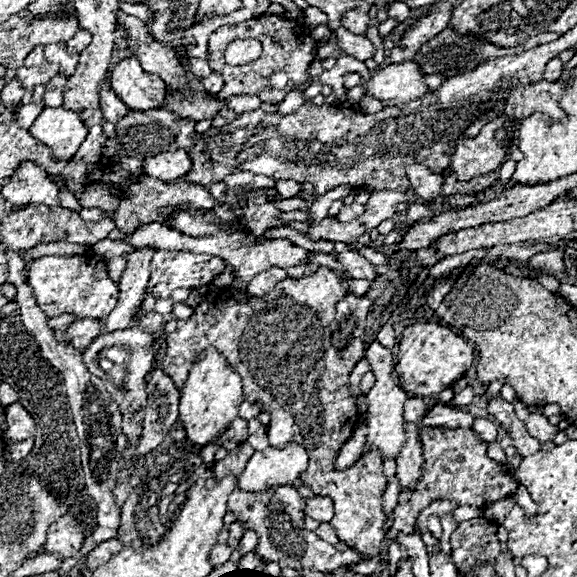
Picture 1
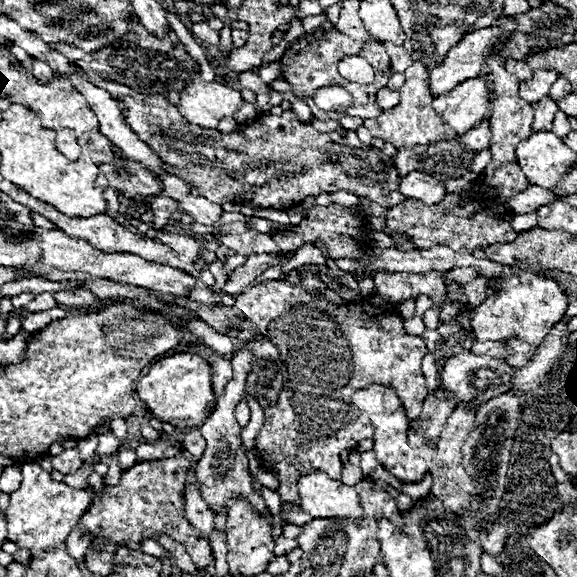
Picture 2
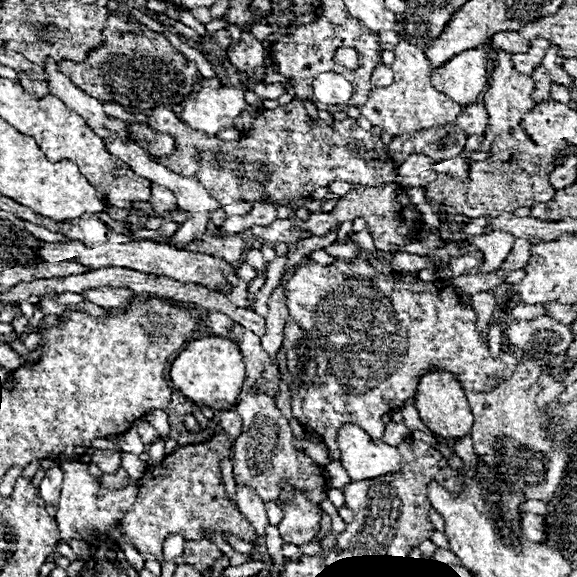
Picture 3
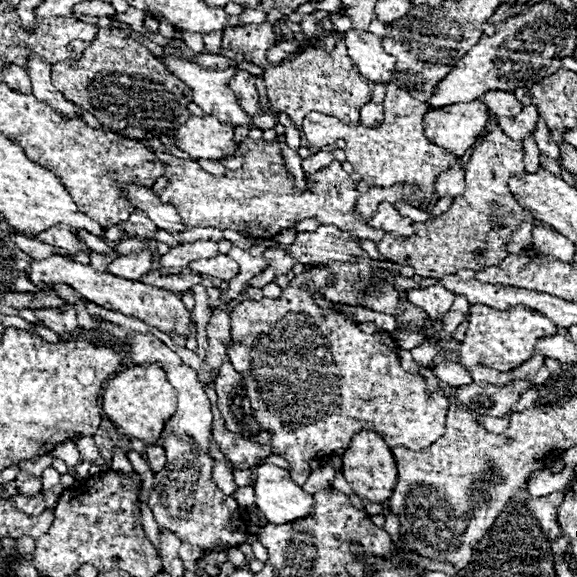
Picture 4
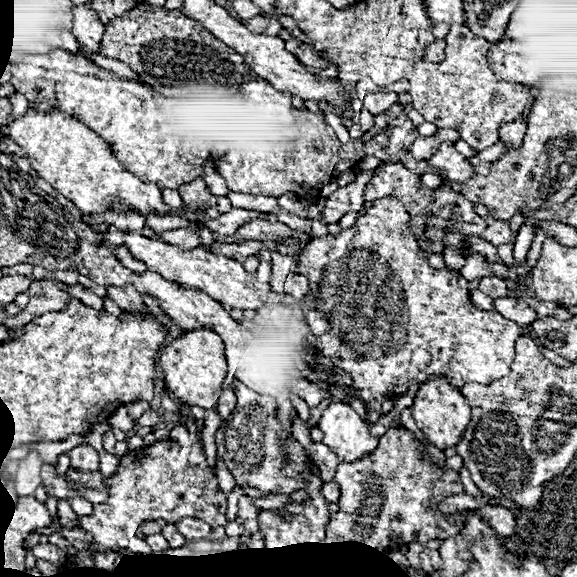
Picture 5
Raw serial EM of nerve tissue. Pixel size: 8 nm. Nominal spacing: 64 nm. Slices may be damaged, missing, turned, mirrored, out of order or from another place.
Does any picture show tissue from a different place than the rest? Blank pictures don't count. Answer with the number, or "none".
none

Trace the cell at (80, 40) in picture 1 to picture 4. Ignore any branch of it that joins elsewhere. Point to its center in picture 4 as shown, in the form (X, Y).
(501, 104)

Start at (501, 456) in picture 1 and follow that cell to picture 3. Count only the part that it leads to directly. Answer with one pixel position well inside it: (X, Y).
(157, 454)

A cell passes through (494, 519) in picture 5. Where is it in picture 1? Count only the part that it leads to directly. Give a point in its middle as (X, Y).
(100, 555)

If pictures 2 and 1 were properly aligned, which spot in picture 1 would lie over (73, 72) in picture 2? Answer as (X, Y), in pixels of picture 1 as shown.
(524, 62)

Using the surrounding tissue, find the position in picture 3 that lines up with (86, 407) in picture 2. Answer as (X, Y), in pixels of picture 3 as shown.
(121, 399)

